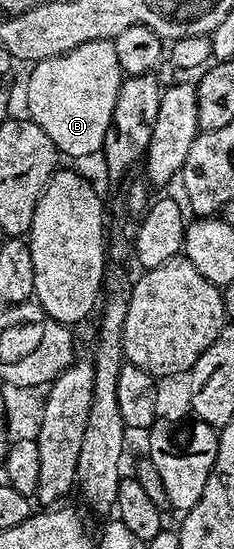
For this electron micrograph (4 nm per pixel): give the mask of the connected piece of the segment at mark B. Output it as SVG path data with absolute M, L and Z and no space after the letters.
M112 39L89 41L69 54L36 63L27 82L27 114L47 133L65 157L98 155L113 122L115 100L123 81Z

